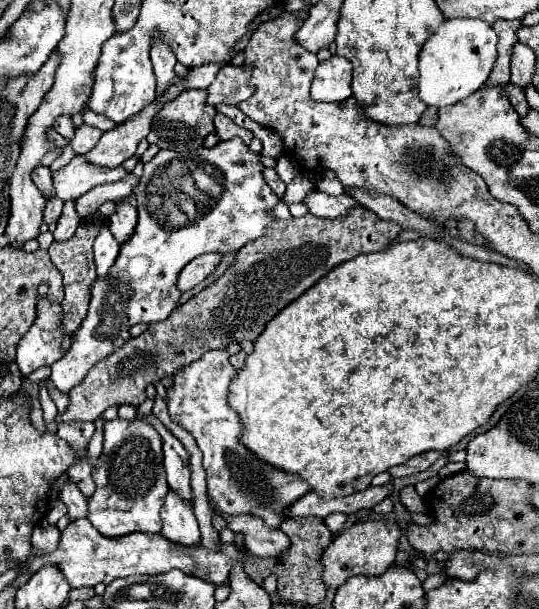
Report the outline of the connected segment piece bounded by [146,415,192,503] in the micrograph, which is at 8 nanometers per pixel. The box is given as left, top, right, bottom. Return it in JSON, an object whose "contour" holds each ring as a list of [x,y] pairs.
{"contour":[[[148,415],[146,421],[150,421],[156,431],[162,435],[164,441],[164,469],[168,473],[168,485],[174,493],[182,497],[182,501],[192,503],[192,489],[190,489],[190,463],[188,453],[182,447],[182,443],[154,417]]]}

